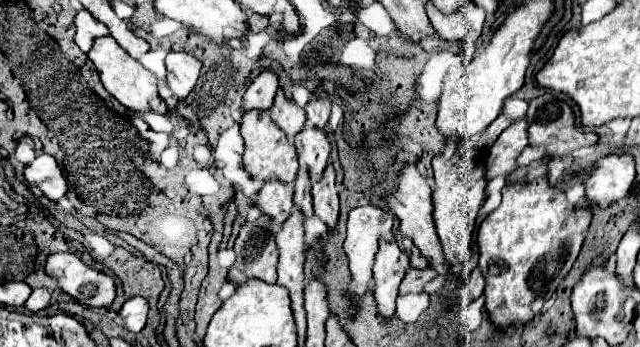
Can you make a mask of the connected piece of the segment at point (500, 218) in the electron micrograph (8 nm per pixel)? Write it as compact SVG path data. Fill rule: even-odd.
M546 176L532 182L508 184L502 188L502 204L486 216L478 230L478 248L480 248L480 270L486 280L484 300L490 322L496 328L510 330L514 324L528 324L534 316L540 314L544 302L554 294L562 278L570 272L574 260L578 258L580 246L584 242L586 230L590 226L590 210L566 210L568 202L564 192L558 192L548 186Z

